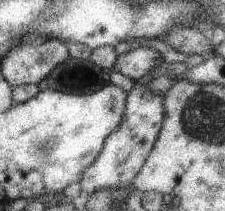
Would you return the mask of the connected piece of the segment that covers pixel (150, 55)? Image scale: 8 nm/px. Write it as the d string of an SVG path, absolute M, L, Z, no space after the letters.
M135 48L121 53L112 65L115 72L129 78L133 82L143 79L149 73L153 64L162 60L161 54L151 48Z

